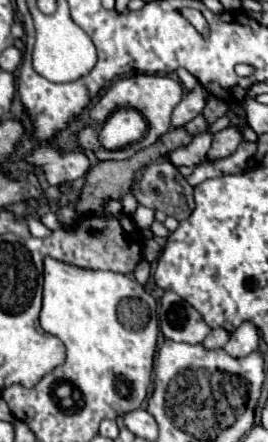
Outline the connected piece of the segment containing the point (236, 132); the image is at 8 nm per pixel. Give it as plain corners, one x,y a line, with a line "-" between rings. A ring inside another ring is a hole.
225,128
225,130
217,132
213,136
213,146
207,152
207,160
209,162
215,162
215,160
221,160
221,158
231,156
237,150
241,138
243,138
241,136
241,128

